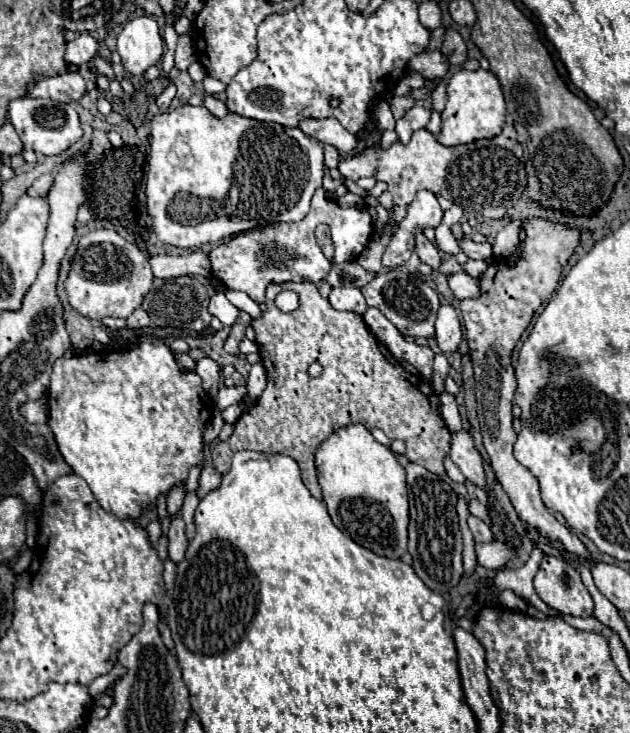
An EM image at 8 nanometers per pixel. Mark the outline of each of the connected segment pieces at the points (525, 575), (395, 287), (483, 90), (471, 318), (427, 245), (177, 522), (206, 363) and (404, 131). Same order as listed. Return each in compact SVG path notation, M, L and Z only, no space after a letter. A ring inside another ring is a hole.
M533 546L533 552L531 552L531 558L525 562L525 566L521 568L503 568L495 574L495 580L493 580L493 590L511 590L515 592L521 600L525 600L529 606L541 610L545 616L553 616L553 618L559 618L561 612L557 612L555 608L547 606L535 592L533 588L533 576L539 568L539 562L543 558L543 552Z
M383 268L371 284L361 288L361 292L363 292L367 304L375 306L389 322L395 324L395 328L401 334L411 336L411 338L417 338L417 336L429 338L435 334L433 324L435 324L435 316L439 310L439 296L427 282L409 274L409 270Z
M461 70L449 78L447 84L447 106L441 112L441 132L437 134L437 142L443 146L459 146L469 144L481 138L499 136L505 124L505 100L499 88L495 74L489 70Z
M527 218L525 234L527 238L523 242L523 254L519 258L493 256L487 270L479 276L481 294L477 298L459 300L465 336L469 344L469 356L477 382L475 396L479 424L483 432L483 446L489 454L491 468L499 484L507 492L511 504L515 506L519 518L537 528L543 538L559 540L569 552L577 554L581 560L587 562L587 550L581 540L573 536L569 528L559 524L551 512L547 512L545 504L541 502L539 482L513 456L513 444L517 440L517 434L513 430L513 394L517 388L517 380L511 364L511 352L527 330L535 310L553 296L561 280L563 268L567 266L567 260L579 246L581 230L575 226L559 224L549 218Z
M421 230L415 234L415 242L417 242L417 244L415 244L415 252L419 254L421 262L425 262L425 264L429 264L433 270L437 270L439 264L441 264L441 256L439 256L437 246L435 246L433 242L429 242Z
M179 510L169 526L169 558L179 564L185 556L187 544L189 544L189 540L185 536L185 520L181 516L181 510Z
M201 358L201 360L197 362L195 372L201 376L203 388L205 388L207 392L213 392L213 394L215 394L217 384L219 384L219 366L217 366L211 358Z
M413 106L411 110L407 110L407 114L401 120L397 120L397 126L395 126L399 140L407 142L415 130L425 128L425 124L429 122L429 114L431 110L425 106Z

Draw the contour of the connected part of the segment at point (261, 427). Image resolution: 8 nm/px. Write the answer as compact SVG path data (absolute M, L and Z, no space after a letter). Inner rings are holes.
M283 282L267 286L263 316L253 318L251 326L267 370L267 388L257 404L235 422L231 438L213 446L213 466L221 474L227 472L233 454L239 450L287 454L299 464L307 490L321 500L313 462L315 450L333 430L355 422L367 428L381 428L389 440L405 440L411 462L421 464L437 476L445 474L443 456L449 452L451 434L439 414L435 390L419 376L403 370L387 346L369 332L361 314L331 308L313 282ZM283 288L299 294L299 308L295 312L285 314L273 304L275 294ZM311 362L323 364L319 378L307 376Z

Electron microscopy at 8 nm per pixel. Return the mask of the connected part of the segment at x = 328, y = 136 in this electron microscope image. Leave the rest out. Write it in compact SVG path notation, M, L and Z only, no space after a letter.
M305 118L299 122L299 130L309 138L335 146L343 154L351 152L357 144L357 138L351 132L347 132L335 118L323 118L323 120Z

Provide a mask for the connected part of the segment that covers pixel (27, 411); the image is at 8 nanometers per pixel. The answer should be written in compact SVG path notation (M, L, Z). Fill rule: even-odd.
M29 400L21 406L21 414L31 424L45 424L47 422L47 406L39 400Z

